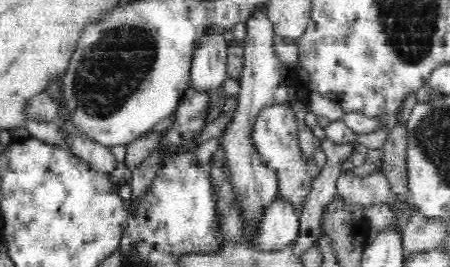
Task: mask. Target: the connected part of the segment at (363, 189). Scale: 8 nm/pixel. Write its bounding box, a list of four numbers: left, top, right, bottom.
[337,169,413,216]

